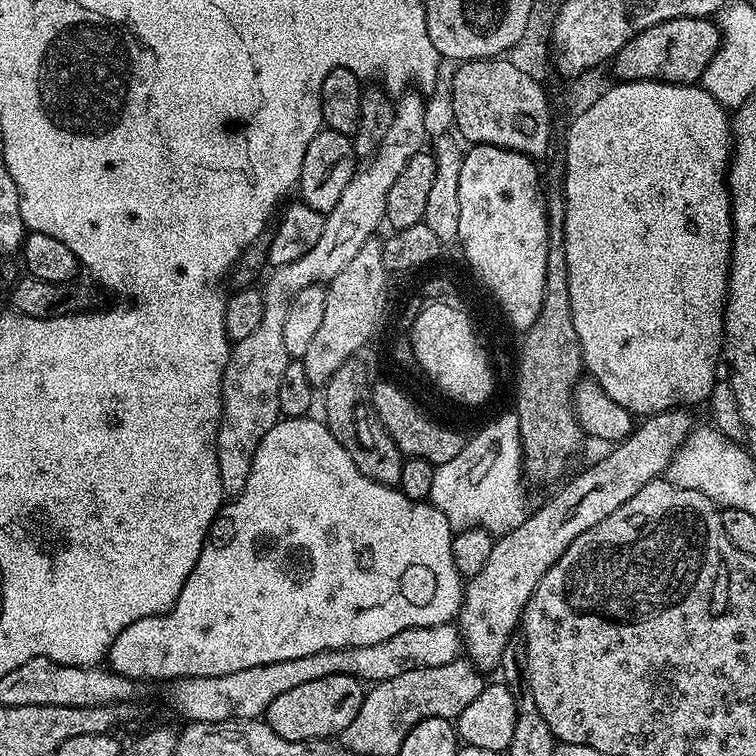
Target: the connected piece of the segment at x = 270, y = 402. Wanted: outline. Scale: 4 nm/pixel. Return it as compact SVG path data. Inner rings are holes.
M409 90L399 97L394 104L394 122L390 122L390 130L386 130L386 138L382 138L382 146L378 146L378 150L367 161L368 164L361 167L352 175L352 181L346 186L346 190L342 190L342 198L338 198L338 206L334 206L332 212L327 213L324 217L324 225L322 226L322 235L319 236L318 242L314 242L314 246L310 250L306 250L306 254L302 254L302 258L298 258L298 262L290 262L284 264L280 268L272 268L269 271L268 281L262 284L262 319L259 326L247 338L235 341L234 347L229 351L228 361L226 362L226 370L222 378L222 414L220 415L220 425L218 426L218 434L216 435L216 457L218 458L218 474L222 478L222 490L225 497L235 498L242 490L242 486L246 486L246 478L250 478L250 466L254 462L254 454L258 450L258 446L262 442L262 438L266 438L266 434L270 434L270 430L275 426L277 420L281 419L282 413L280 403L278 402L278 389L282 386L282 374L286 371L289 356L286 354L286 346L282 346L282 334L286 323L286 314L290 314L290 306L294 303L294 294L298 294L298 290L306 290L306 286L311 284L324 284L334 279L340 273L342 266L346 266L353 260L354 254L358 254L358 250L362 250L362 242L371 239L375 234L376 227L381 223L385 223L386 217L386 198L390 194L390 186L394 186L394 182L398 179L398 174L402 174L402 169L406 167L406 162L410 162L410 158L414 158L414 154L418 154L425 147L424 139L428 136L428 124L424 121L424 100L425 97L419 91Z

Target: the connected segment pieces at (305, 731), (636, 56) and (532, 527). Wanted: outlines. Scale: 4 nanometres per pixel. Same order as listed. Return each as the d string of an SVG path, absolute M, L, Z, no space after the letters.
M330 674L314 682L302 682L302 686L294 686L294 690L286 690L286 694L278 694L278 698L270 702L266 723L278 738L287 740L336 738L346 730L346 726L350 726L350 722L354 722L358 710L362 710L365 691L361 681L346 674Z
M703 16L670 18L642 30L622 46L610 61L620 82L659 82L661 84L694 84L703 77L706 66L720 49L719 23Z
M672 408L668 412L660 412L657 416L641 419L638 427L628 435L628 439L619 441L613 447L616 448L613 452L606 453L597 464L590 465L585 472L578 473L576 477L573 475L567 483L560 486L565 488L557 487L552 500L546 501L537 512L536 509L529 511L522 523L514 526L514 530L503 533L493 543L486 566L482 566L482 570L478 570L478 574L474 574L465 583L464 603L460 606L458 617L463 651L481 673L488 674L491 668L492 671L499 669L502 650L506 650L506 642L517 631L524 608L532 597L532 591L538 586L538 582L542 582L546 570L550 570L550 566L554 566L554 562L558 562L558 558L566 554L570 542L574 542L578 534L586 534L590 526L598 526L602 518L610 518L610 514L614 514L614 510L618 510L622 502L630 502L630 498L634 498L634 494L638 494L642 486L667 473L676 452L684 445L684 439L692 433L694 421L688 414L683 408Z

